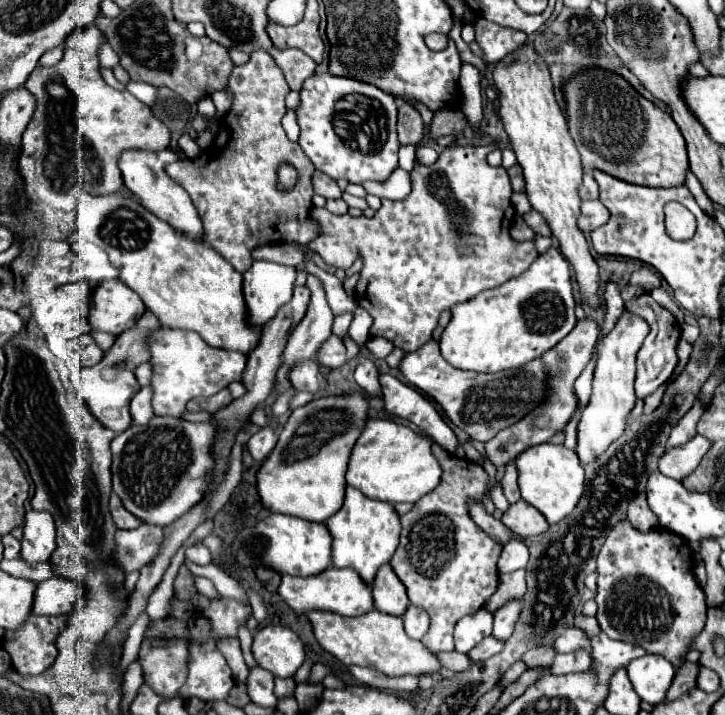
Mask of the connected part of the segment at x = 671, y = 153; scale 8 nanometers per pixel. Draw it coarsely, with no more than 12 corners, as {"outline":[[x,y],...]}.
{"outline":[[622,77],[566,85],[584,173],[686,183],[686,141]]}

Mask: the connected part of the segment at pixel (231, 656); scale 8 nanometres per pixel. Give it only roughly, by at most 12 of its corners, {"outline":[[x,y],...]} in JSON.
{"outline":[[220,637],[218,651],[228,661],[236,683],[244,683],[244,663],[238,637]]}

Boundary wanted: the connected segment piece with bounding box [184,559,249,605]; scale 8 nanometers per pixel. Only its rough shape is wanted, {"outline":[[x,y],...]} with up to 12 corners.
{"outline":[[184,560],[194,575],[212,580],[221,596],[249,604],[239,583],[216,565]]}

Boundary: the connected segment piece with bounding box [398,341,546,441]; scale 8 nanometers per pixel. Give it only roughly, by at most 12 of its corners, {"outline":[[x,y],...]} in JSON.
{"outline":[[436,341],[404,379],[474,441],[544,399],[540,359],[502,373],[448,365]]}

